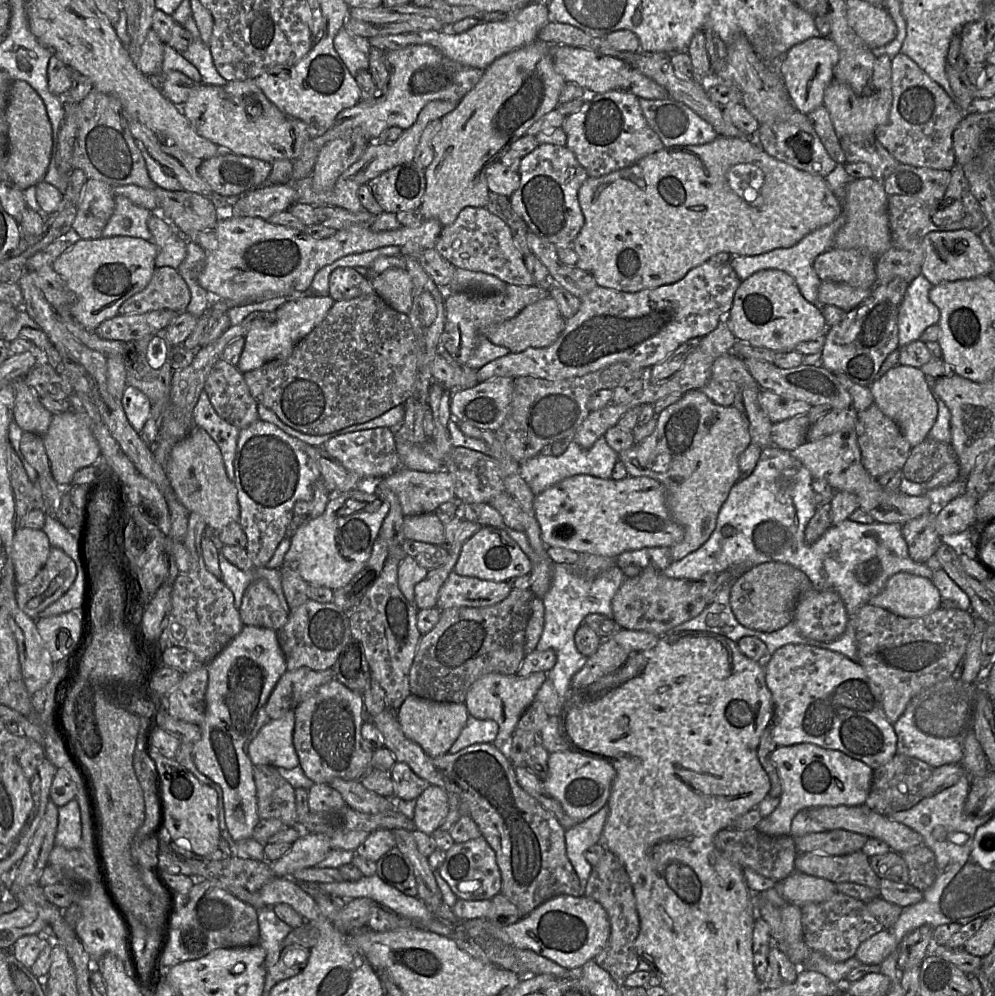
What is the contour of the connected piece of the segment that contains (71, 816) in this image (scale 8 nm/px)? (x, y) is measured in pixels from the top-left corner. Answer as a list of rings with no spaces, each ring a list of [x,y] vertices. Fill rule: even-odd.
[[[76,799],[58,807],[58,827],[55,845],[78,849],[82,841],[80,808]]]

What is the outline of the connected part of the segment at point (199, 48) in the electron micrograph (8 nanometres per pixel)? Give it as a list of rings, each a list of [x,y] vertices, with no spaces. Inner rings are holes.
[[[189,17],[182,26],[191,34],[193,39],[188,48],[179,53],[197,68],[201,75],[202,82],[204,84],[218,86],[228,83],[218,73],[209,47],[202,42],[193,17]]]

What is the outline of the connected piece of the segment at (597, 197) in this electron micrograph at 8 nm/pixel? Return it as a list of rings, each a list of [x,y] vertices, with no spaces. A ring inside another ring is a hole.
[[[718,136],[707,144],[664,147],[628,167],[601,177],[588,177],[578,192],[578,200],[585,223],[572,243],[572,248],[578,257],[576,266],[591,273],[597,285],[601,287],[623,292],[637,292],[675,283],[684,278],[692,268],[708,262],[710,257],[720,252],[727,252],[732,257],[754,256],[777,248],[792,247],[807,234],[831,223],[840,216],[843,212],[842,201],[834,195],[823,177],[801,171],[771,157],[753,139],[755,136],[742,138]]]

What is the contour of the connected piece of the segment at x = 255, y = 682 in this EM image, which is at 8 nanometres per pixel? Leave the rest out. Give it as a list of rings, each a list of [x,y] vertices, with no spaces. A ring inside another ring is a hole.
[[[244,625],[241,632],[207,665],[206,711],[201,738],[192,756],[196,767],[223,790],[225,821],[232,839],[252,838],[258,823],[253,763],[244,751],[244,743],[253,730],[258,711],[276,683],[287,670],[277,632],[269,628]]]

